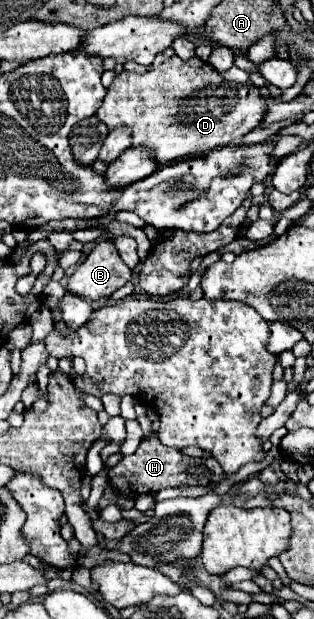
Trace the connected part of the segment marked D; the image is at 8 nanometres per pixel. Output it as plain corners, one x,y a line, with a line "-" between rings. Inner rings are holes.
178,56
166,58
158,68
148,70
146,74
128,72
122,70
116,74
114,82
108,88
108,94
104,98
104,104
96,112
96,116
112,130
120,126
128,126
132,130
132,144
134,146
148,146
154,154
158,164
168,164
172,160
182,160
184,156
204,156
206,152
238,144
244,134
254,130
266,116
266,102
254,84
236,84
226,82
208,62
202,62
198,58
182,60

